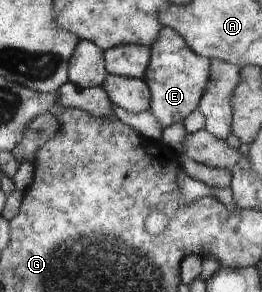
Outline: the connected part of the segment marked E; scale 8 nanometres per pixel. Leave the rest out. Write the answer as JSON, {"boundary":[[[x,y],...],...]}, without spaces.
{"boundary":[[[165,26],[155,46],[150,49],[151,63],[143,78],[151,91],[150,111],[163,128],[168,128],[182,123],[199,108],[212,79],[212,63],[210,59],[192,51],[178,32]]]}

